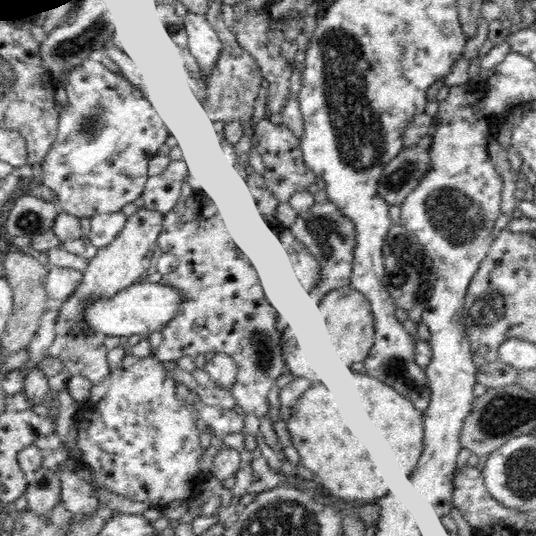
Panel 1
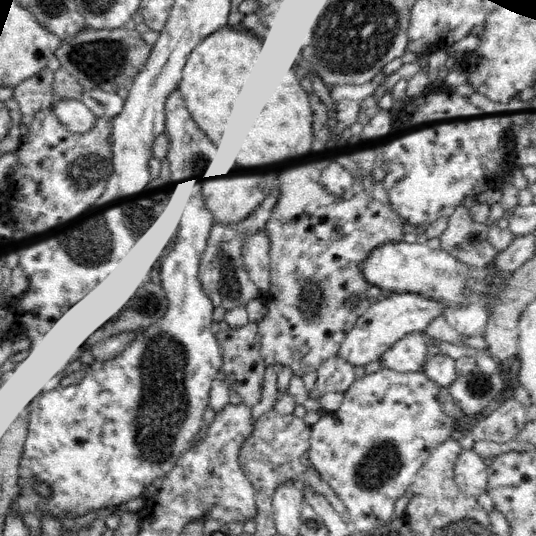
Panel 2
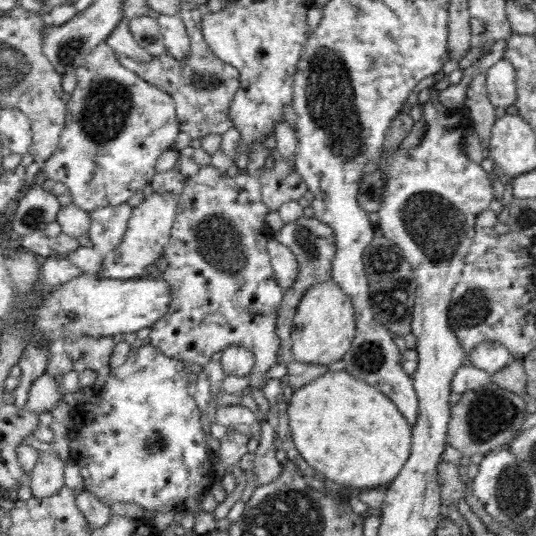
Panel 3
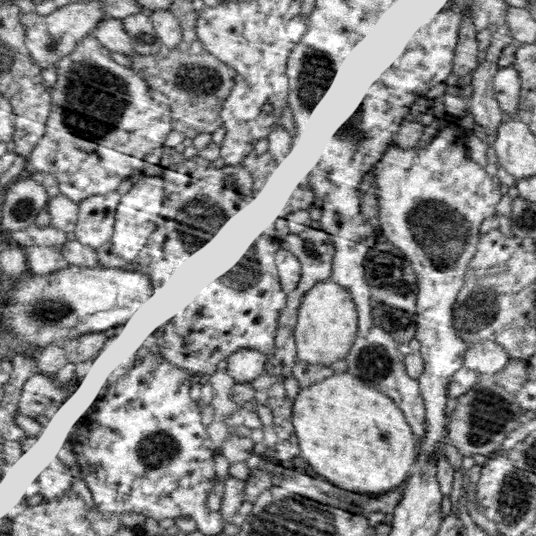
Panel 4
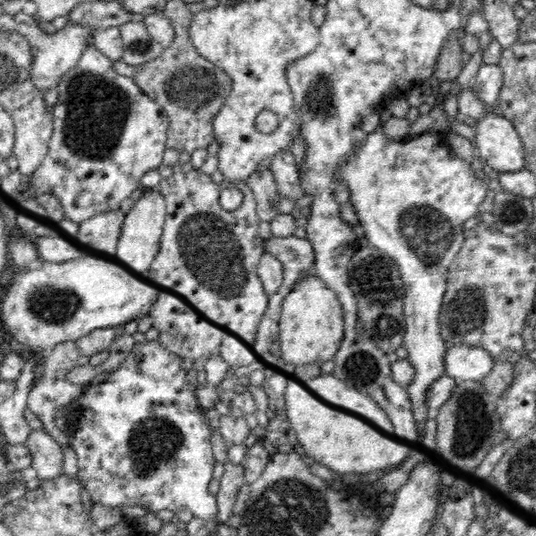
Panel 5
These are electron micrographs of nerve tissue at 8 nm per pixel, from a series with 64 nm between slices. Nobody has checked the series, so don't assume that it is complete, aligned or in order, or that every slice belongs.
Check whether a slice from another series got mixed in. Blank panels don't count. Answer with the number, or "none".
none

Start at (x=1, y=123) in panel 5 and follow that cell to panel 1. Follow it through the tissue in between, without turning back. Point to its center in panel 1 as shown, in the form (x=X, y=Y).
(x=10, y=146)

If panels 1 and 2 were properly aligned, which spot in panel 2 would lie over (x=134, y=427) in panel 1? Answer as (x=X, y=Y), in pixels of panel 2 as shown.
(x=441, y=155)

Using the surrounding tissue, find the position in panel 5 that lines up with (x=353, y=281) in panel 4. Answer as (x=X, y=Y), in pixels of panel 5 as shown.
(x=341, y=288)

